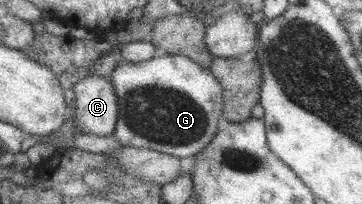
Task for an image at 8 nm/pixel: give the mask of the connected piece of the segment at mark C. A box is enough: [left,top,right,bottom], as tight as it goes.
[73,75,121,137]

